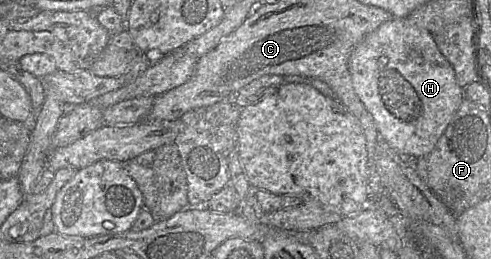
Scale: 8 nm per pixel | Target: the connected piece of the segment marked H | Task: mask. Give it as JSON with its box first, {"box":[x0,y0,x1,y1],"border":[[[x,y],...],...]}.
{"box":[348,17,464,160],"border":[[[407,17],[392,18],[381,24],[373,32],[369,33],[351,52],[348,67],[354,90],[365,108],[373,116],[380,138],[404,157],[411,157],[417,160],[423,155],[429,153],[435,147],[438,139],[445,131],[464,98],[464,88],[459,85],[453,66],[439,50],[433,35],[424,28],[419,28],[410,24]]]}

